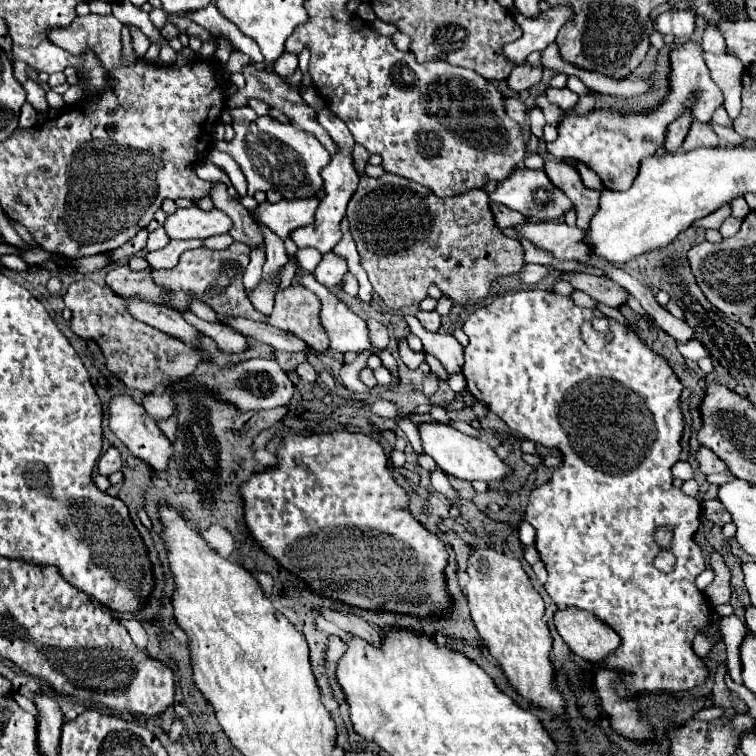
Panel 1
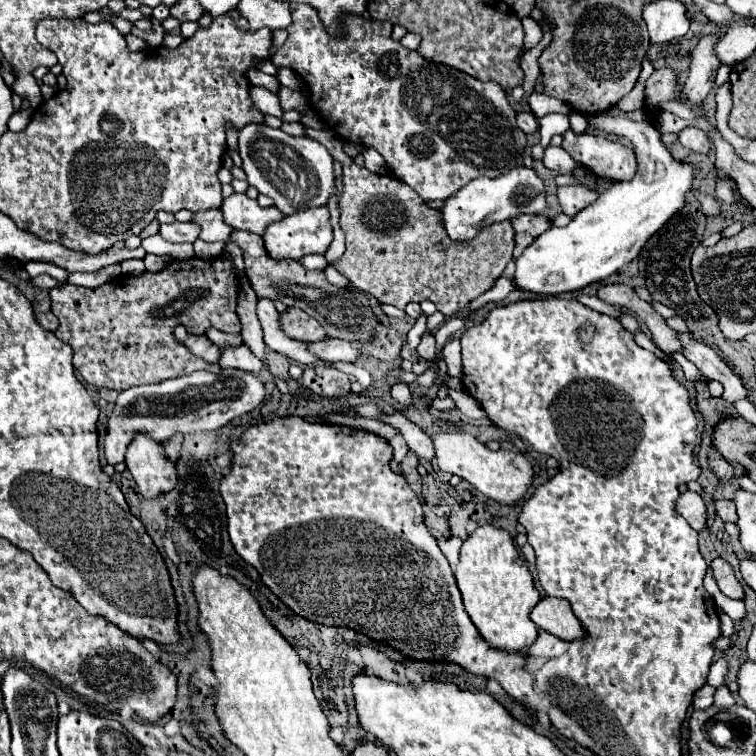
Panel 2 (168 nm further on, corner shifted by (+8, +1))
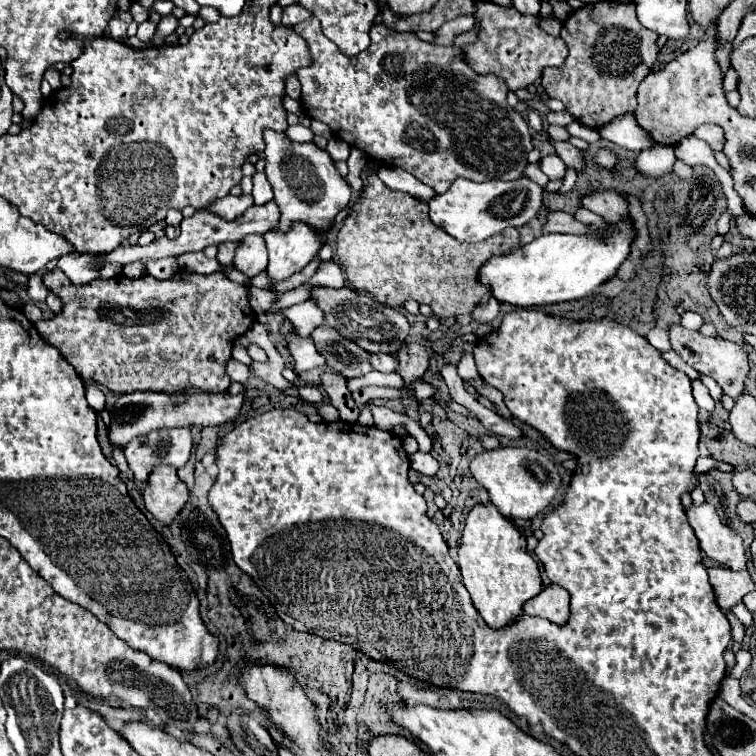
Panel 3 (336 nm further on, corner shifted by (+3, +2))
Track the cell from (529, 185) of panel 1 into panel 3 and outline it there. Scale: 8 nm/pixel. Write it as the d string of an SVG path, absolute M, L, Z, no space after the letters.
M522 176L512 182L490 180L490 182L470 182L466 178L458 178L448 192L436 194L430 206L430 220L446 230L458 242L482 242L492 234L502 232L508 226L522 226L530 222L544 202L544 188Z

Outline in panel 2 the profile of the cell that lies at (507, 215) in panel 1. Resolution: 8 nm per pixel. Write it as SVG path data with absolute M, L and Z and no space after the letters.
M519 215L517 219L513 219L513 229L517 233L525 231L531 237L539 237L543 231L547 231L549 227L553 227L551 219L545 215Z

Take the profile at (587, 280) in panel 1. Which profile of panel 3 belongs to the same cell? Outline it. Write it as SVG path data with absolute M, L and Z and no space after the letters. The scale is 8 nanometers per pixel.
M670 324L670 344L686 360L686 364L690 364L700 374L712 376L728 396L732 398L740 396L740 392L744 390L746 374L748 374L748 360L746 360L746 352L738 344L722 340L722 338L706 338L700 332L688 330L680 324Z

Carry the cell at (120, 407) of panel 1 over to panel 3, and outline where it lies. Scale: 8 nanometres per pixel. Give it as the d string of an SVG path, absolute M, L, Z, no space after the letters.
M154 466L154 470L150 472L150 478L146 482L146 490L144 490L144 504L146 510L150 514L154 514L156 520L170 524L174 520L174 516L180 512L180 508L184 506L184 502L188 500L188 488L186 484L178 478L178 472L174 470L174 466Z

